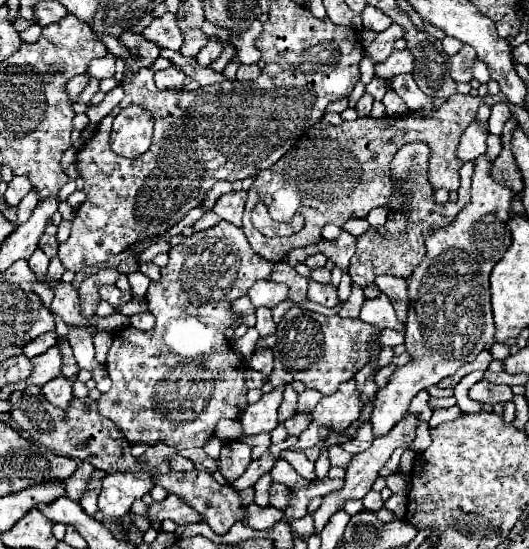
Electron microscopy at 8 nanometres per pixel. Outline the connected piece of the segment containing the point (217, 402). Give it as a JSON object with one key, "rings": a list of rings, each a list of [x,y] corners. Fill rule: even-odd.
{"rings":[[[229,222],[195,232],[189,238],[169,250],[169,264],[161,268],[161,280],[151,282],[147,296],[171,296],[171,320],[157,320],[155,328],[141,332],[135,328],[121,328],[113,336],[113,344],[105,362],[113,386],[101,394],[97,408],[101,416],[113,420],[125,434],[125,438],[145,444],[169,444],[177,452],[193,446],[205,446],[215,434],[215,426],[221,418],[241,418],[247,408],[247,386],[243,380],[245,364],[237,358],[233,346],[227,342],[223,330],[231,326],[231,302],[247,294],[247,288],[257,282],[271,278],[275,262],[257,256],[247,242],[243,228]]]}

